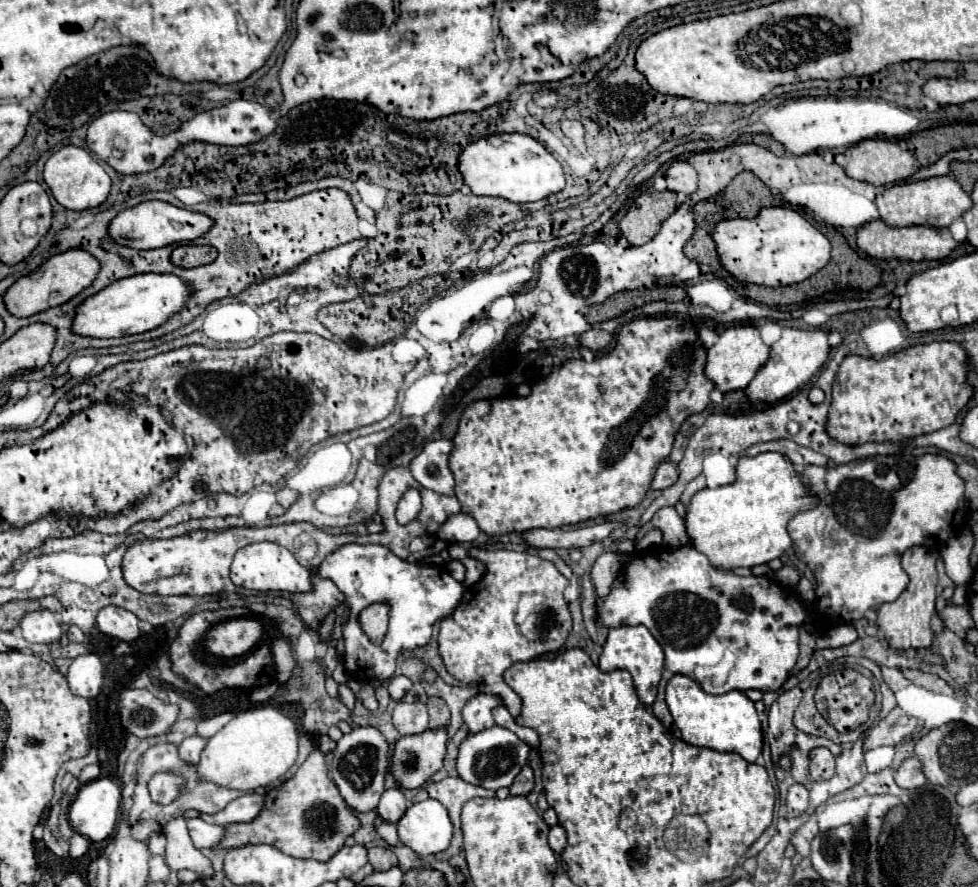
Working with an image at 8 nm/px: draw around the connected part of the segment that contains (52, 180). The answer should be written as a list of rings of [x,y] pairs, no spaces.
[[[69,145],[69,147],[63,147],[61,151],[53,153],[49,157],[49,161],[45,163],[43,179],[49,185],[57,203],[61,203],[65,209],[83,211],[83,209],[97,207],[107,199],[107,189],[105,189],[105,193],[97,195],[97,179],[83,179],[83,149],[81,147]]]

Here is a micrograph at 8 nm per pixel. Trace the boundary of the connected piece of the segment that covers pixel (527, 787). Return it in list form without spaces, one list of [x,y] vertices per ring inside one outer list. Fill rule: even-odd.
[[[525,765],[517,779],[513,781],[513,785],[509,787],[509,791],[511,795],[527,795],[531,789],[533,789],[533,771]]]

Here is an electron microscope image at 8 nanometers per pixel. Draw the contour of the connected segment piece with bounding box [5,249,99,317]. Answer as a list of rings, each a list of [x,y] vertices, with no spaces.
[[[69,249],[65,253],[53,255],[47,263],[39,267],[37,273],[17,279],[13,287],[9,287],[9,291],[5,293],[5,307],[15,317],[31,317],[35,313],[57,307],[75,297],[93,283],[97,273],[99,273],[99,261],[95,257],[91,257],[83,249]]]

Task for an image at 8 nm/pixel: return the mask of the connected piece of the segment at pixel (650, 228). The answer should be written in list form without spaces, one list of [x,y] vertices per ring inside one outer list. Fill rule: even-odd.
[[[663,191],[653,195],[641,195],[635,199],[635,203],[629,207],[625,217],[619,221],[621,233],[627,237],[631,245],[643,245],[653,239],[653,235],[659,231],[659,225],[663,219],[667,219],[677,203],[677,193]]]

